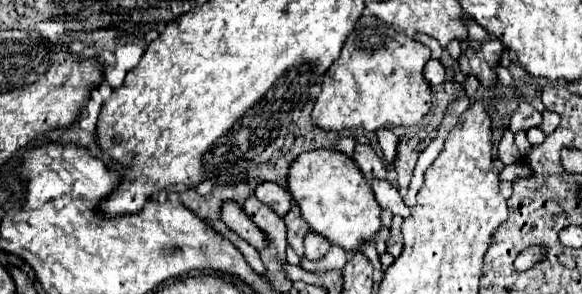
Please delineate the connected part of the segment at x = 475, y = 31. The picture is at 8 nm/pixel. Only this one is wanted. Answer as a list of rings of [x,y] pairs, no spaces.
[[[466,19],[466,26],[468,27],[468,39],[461,43],[462,52],[466,51],[466,47],[469,42],[476,41],[490,41],[490,33],[484,29],[484,27],[480,27],[476,21],[472,21],[472,19]]]

